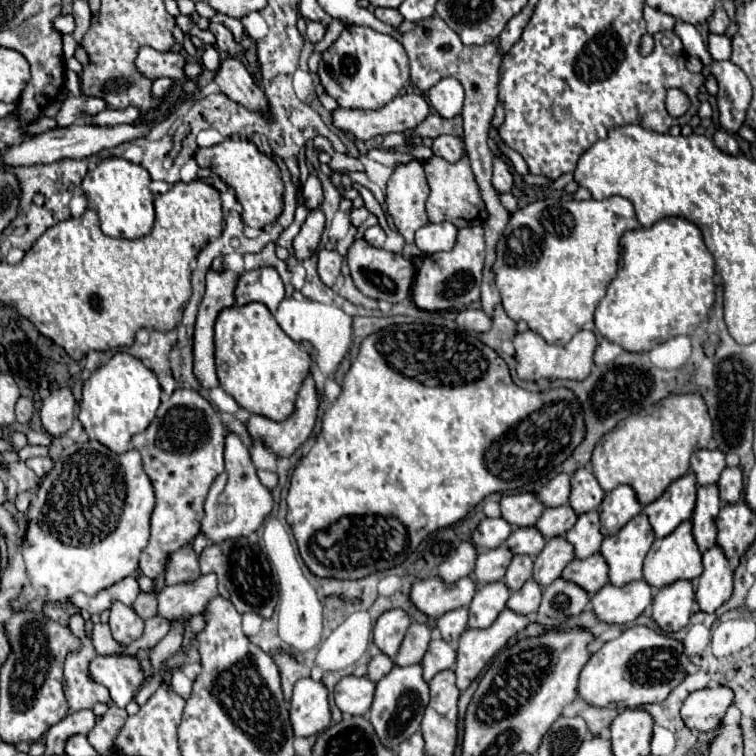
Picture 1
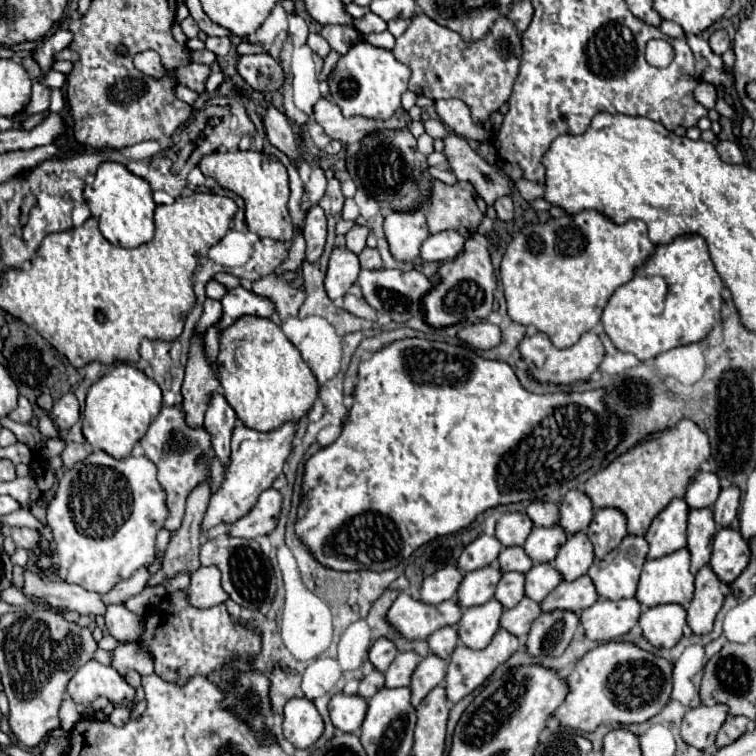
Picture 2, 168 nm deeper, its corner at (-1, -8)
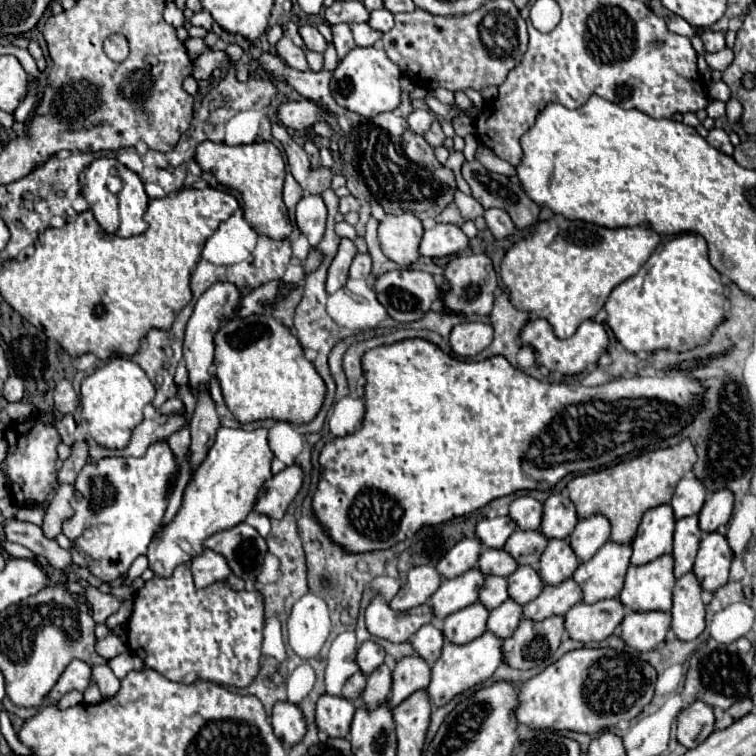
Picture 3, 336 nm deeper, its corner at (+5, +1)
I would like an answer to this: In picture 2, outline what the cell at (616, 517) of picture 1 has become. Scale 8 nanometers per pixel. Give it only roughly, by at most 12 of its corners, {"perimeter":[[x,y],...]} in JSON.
{"perimeter":[[617,508],[595,512],[587,528],[595,558],[607,556],[627,536]]}

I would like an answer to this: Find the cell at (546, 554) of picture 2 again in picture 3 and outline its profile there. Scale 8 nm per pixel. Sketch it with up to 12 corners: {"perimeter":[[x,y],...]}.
{"perimeter":[[517,529],[503,549],[517,565],[537,567],[547,539]]}

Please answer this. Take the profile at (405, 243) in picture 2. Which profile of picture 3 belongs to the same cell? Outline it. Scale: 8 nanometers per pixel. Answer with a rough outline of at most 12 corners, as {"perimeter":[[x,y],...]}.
{"perimeter":[[413,213],[379,223],[383,253],[401,267],[419,259],[423,225]]}

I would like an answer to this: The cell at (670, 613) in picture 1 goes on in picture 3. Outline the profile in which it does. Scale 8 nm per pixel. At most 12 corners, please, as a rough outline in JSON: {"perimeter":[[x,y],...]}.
{"perimeter":[[625,613],[621,639],[647,653],[665,641],[671,615]]}

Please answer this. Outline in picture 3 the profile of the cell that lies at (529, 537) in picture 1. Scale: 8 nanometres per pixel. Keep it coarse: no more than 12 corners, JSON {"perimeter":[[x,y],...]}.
{"perimeter":[[485,549],[479,571],[509,577],[515,559],[503,549]]}

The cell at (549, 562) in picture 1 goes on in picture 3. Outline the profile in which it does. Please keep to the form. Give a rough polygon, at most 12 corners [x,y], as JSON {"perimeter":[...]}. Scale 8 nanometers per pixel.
{"perimeter":[[527,565],[507,577],[509,599],[533,601],[543,589],[539,573]]}

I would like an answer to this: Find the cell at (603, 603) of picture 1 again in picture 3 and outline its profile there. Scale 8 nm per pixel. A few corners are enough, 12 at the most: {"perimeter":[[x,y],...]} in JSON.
{"perimeter":[[619,599],[577,603],[565,631],[581,643],[603,641],[623,621]]}

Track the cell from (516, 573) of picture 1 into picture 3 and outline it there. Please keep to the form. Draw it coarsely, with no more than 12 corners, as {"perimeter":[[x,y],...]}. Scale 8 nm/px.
{"perimeter":[[485,577],[479,603],[489,611],[507,599],[505,577]]}

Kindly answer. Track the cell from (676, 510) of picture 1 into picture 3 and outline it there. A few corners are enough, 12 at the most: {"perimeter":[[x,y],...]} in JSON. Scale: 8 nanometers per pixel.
{"perimeter":[[669,505],[639,523],[631,565],[671,553],[675,517]]}

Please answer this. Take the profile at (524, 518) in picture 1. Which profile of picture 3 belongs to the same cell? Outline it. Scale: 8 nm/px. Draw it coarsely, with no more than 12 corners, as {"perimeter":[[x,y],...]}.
{"perimeter":[[485,517],[475,537],[501,549],[513,531],[509,517]]}

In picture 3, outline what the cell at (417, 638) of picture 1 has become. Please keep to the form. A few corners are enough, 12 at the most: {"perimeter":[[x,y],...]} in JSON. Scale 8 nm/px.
{"perimeter":[[381,665],[367,677],[359,703],[375,709],[389,697],[391,669]]}

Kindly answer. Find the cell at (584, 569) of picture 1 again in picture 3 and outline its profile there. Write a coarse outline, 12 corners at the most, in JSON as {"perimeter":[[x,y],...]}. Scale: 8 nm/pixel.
{"perimeter":[[573,579],[543,587],[523,607],[531,621],[565,615],[581,599]]}

